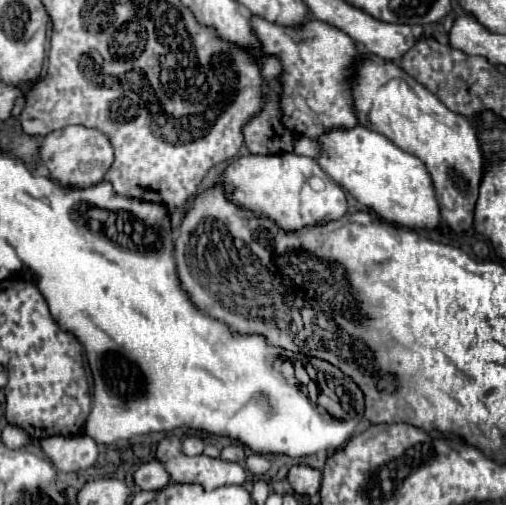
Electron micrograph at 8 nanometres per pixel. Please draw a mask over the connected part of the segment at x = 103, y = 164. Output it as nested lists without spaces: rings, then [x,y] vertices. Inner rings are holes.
[[[65,126],[63,130],[55,130],[43,138],[39,158],[41,164],[49,170],[49,178],[53,178],[57,184],[65,188],[85,190],[103,178],[103,174],[113,162],[113,148],[107,136],[99,130],[83,126]]]

